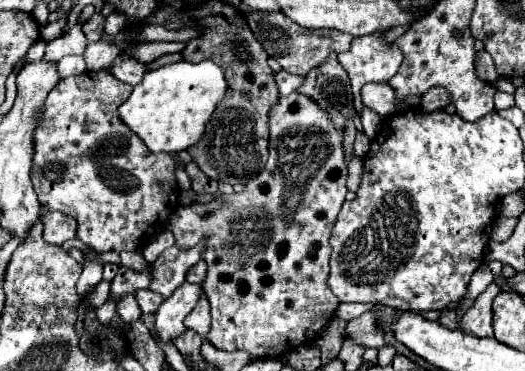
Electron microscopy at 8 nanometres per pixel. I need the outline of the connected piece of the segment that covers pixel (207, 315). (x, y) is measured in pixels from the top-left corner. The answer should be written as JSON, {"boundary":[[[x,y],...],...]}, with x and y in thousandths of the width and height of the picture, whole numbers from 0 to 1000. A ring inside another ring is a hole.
{"boundary":[[[390,792],[379,803],[375,825],[352,857],[352,879],[364,884],[364,889],[371,889],[387,911],[394,906],[398,879],[402,879],[402,841],[398,841],[398,809],[394,809]]]}

